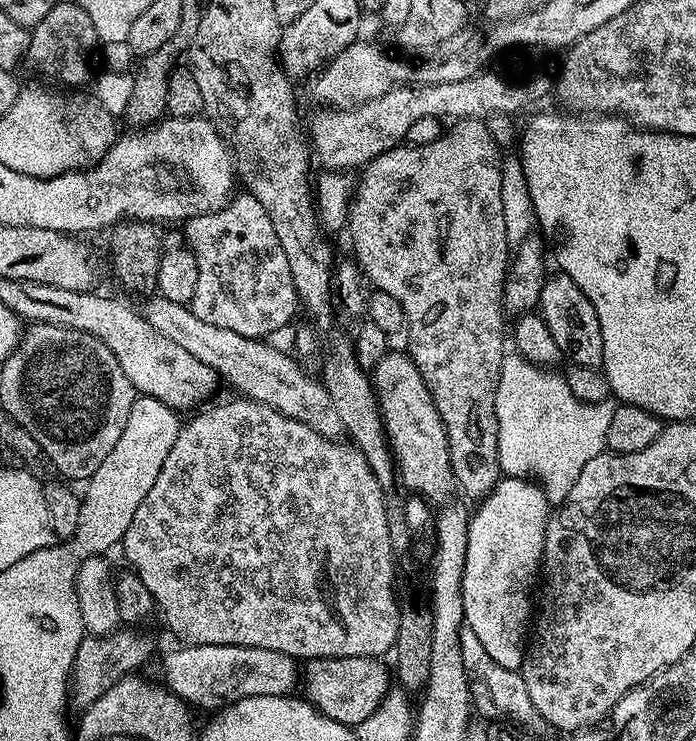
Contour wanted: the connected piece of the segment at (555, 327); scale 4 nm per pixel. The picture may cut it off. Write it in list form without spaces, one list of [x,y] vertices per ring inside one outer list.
[[[557,271],[556,276],[549,275],[542,286],[539,315],[544,317],[550,334],[554,334],[554,342],[558,342],[561,353],[569,356],[573,365],[596,366],[602,361],[602,326],[598,322],[596,307],[590,302],[565,272]]]

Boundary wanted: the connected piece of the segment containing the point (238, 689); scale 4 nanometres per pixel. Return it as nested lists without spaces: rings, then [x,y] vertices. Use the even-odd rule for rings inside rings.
[[[198,644],[180,646],[164,660],[164,682],[176,696],[182,697],[191,707],[217,707],[223,702],[235,702],[244,697],[291,695],[299,687],[301,671],[297,659],[282,651],[269,650],[266,647],[234,646],[233,644]]]

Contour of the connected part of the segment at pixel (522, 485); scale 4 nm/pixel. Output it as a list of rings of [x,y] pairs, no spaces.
[[[504,476],[496,483],[491,495],[485,497],[477,508],[480,509],[473,511],[468,521],[466,566],[462,578],[464,622],[467,628],[474,630],[474,634],[478,634],[478,642],[482,642],[486,654],[490,654],[498,666],[519,672],[524,661],[526,637],[534,620],[534,593],[544,562],[544,539],[550,505],[539,484],[528,478]]]

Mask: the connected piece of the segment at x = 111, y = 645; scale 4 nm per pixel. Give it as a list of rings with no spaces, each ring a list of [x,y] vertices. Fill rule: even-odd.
[[[124,626],[108,636],[85,634],[78,646],[78,654],[72,663],[71,683],[74,685],[74,704],[83,710],[91,706],[110,686],[123,676],[133,675],[156,652],[156,640],[148,632],[136,632],[135,627]]]

